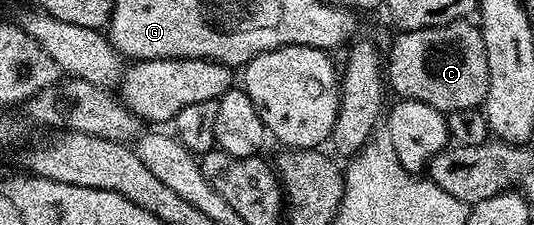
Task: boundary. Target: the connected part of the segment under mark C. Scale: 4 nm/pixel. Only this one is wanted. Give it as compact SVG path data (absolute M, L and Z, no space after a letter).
M469 19L451 21L431 29L401 31L387 54L387 83L397 97L414 99L423 105L431 105L436 111L448 113L459 109L480 108L487 97L487 49L483 45L481 28Z

